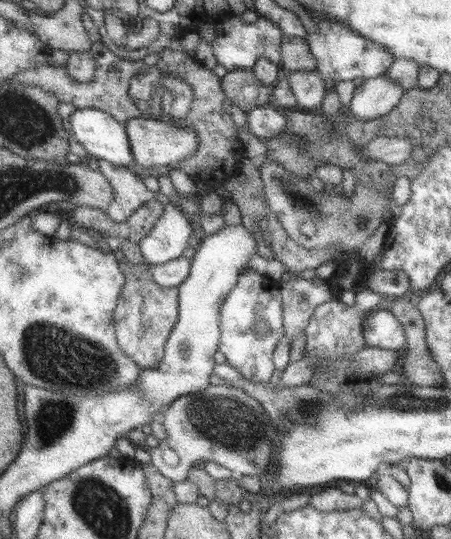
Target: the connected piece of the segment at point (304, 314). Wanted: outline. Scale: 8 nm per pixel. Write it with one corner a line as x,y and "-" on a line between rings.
291,273
288,281
281,282
283,294
283,337
288,345
307,327
313,309
331,299
328,280
304,279

